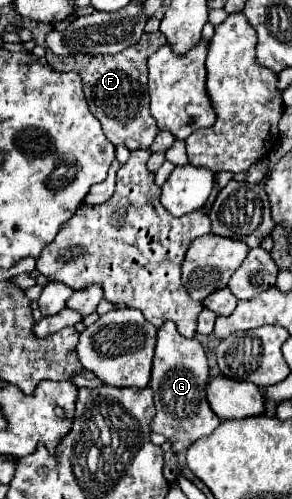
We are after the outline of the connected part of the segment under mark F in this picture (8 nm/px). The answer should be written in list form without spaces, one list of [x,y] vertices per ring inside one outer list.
[[[143,33],[139,43],[117,53],[117,55],[69,55],[59,57],[53,51],[45,51],[49,67],[55,71],[75,71],[83,79],[83,91],[93,115],[101,121],[105,137],[115,145],[133,149],[149,149],[159,127],[149,115],[149,93],[147,93],[147,57],[153,55],[165,43],[165,35]]]

